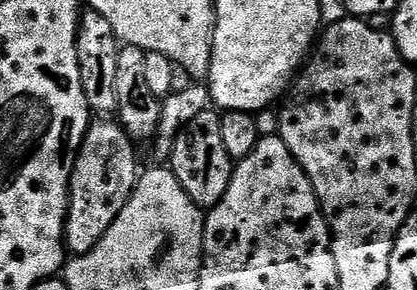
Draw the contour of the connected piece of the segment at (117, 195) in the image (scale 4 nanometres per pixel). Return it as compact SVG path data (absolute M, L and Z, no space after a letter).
M100 117L89 122L88 132L68 176L68 211L64 217L63 241L69 256L85 255L110 229L136 187L136 151L119 122Z

